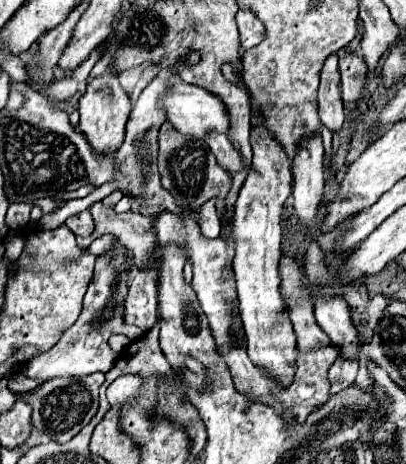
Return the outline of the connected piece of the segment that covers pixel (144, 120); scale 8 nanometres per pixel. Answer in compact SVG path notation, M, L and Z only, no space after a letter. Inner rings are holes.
M162 69L158 73L158 77L142 91L142 95L138 97L136 105L132 107L130 119L126 123L126 141L120 147L120 151L116 153L116 177L104 185L100 185L98 189L94 189L90 195L84 198L78 198L68 201L62 208L55 212L43 215L38 224L41 229L52 230L65 223L65 220L77 213L82 212L96 203L102 201L106 195L110 195L112 191L122 191L126 197L140 197L144 199L144 205L138 207L138 213L142 215L156 215L162 211L170 211L170 213L182 213L182 209L174 203L174 197L162 189L160 185L160 175L158 175L158 165L156 165L156 157L158 157L158 131L164 123L164 113L158 111L156 101L158 97L164 93L164 89L170 85L170 81L176 75L172 73L172 69Z

